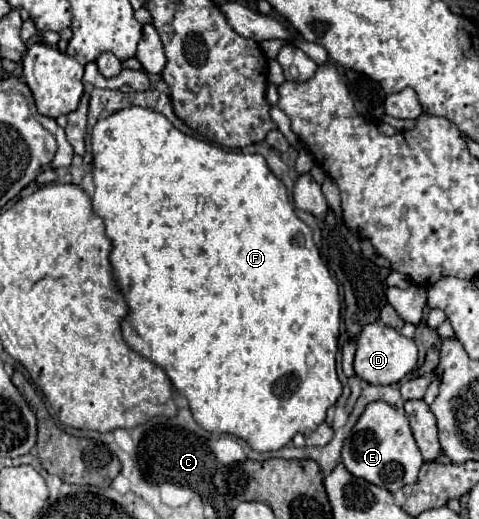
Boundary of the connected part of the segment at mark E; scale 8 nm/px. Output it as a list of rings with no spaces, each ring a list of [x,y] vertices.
[[[374,401],[364,409],[348,433],[342,447],[342,463],[354,477],[396,493],[404,485],[418,479],[418,471],[424,461],[412,437],[406,415],[384,401]]]

